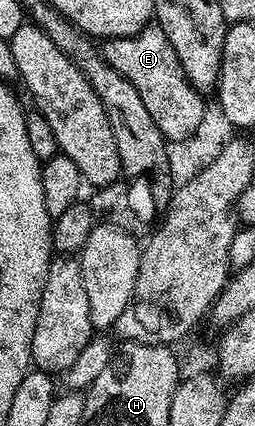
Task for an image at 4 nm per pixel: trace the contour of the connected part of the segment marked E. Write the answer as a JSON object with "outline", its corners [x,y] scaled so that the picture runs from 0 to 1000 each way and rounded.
{"outline":[[[616,56],[573,59],[502,87],[443,87],[408,94],[396,106],[404,136],[522,204],[537,204],[537,223],[569,239],[584,270],[616,289],[659,333],[710,331],[757,322],[788,296],[804,254],[800,221],[761,209],[694,138],[694,120],[678,120],[678,101],[647,82],[647,73]]]}

